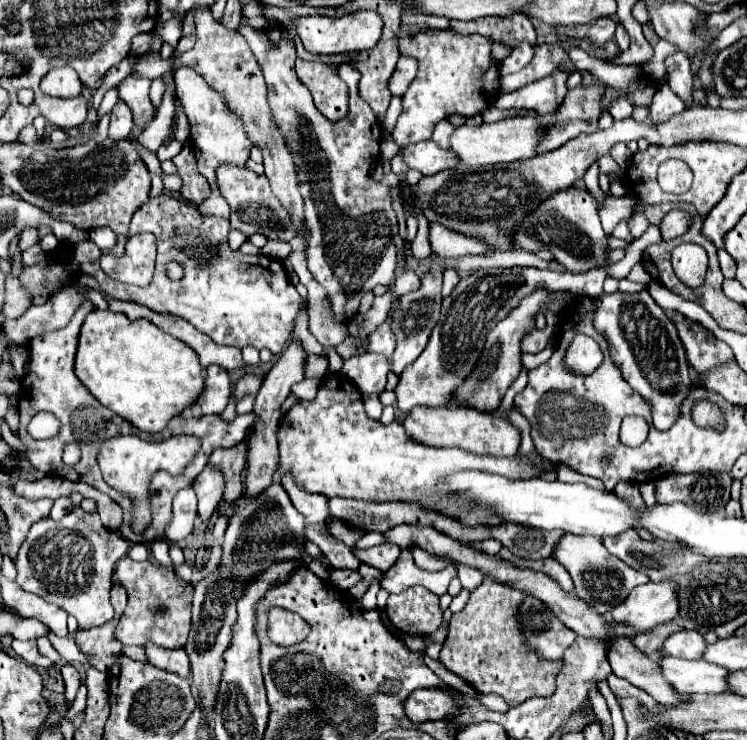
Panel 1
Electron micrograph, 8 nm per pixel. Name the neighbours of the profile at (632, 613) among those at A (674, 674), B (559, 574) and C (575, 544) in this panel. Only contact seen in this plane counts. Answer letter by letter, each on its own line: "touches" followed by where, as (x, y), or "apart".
A: apart
B: apart
C: touches (626, 596)

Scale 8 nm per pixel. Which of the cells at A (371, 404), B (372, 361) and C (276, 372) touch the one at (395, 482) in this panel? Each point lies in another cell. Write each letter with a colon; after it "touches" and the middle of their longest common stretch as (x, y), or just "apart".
A: touches (366, 412)
B: touches (352, 383)
C: touches (278, 448)

